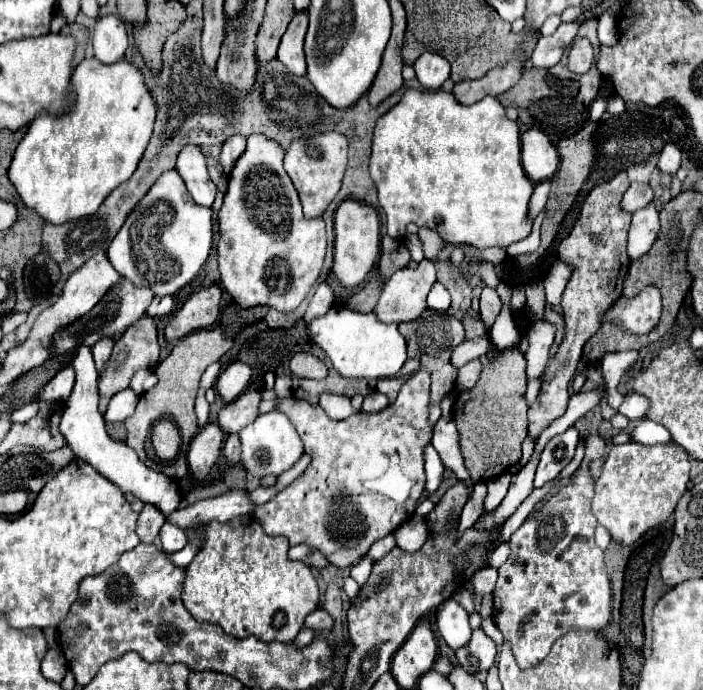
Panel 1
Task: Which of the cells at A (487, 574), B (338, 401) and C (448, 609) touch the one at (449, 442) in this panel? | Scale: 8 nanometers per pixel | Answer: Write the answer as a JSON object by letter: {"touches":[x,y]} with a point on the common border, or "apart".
{"A":"apart","B":"apart","C":"apart"}

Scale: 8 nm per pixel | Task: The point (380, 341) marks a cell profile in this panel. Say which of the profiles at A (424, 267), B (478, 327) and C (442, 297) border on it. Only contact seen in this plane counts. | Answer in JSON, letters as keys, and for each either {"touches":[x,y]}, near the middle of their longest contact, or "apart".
{"A":{"touches":[382,320]},"B":"apart","C":"apart"}

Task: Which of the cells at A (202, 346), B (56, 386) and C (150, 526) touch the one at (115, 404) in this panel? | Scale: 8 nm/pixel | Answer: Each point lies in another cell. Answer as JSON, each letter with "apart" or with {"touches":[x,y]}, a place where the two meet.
{"A":{"touches":[134,410]},"B":"apart","C":"apart"}

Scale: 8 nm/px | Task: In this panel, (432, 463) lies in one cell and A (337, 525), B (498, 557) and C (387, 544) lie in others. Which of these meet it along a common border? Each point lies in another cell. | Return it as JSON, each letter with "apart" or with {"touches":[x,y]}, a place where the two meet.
{"A":{"touches":[424,465]},"B":"apart","C":"apart"}

